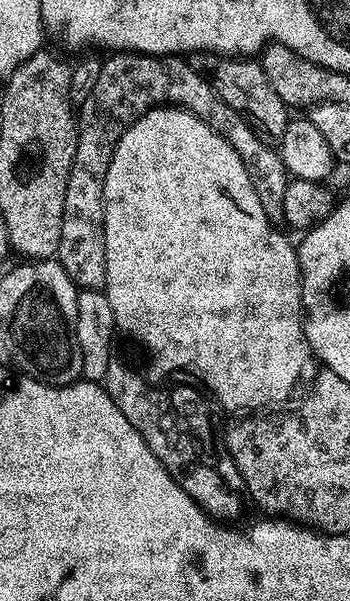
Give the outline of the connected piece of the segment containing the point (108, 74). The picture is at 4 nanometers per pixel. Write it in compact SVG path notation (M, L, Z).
M113 51L101 63L99 79L92 88L87 101L79 106L77 113L77 146L71 171L67 175L67 187L63 199L63 227L59 235L59 247L55 259L67 271L78 290L101 289L107 279L107 247L105 246L105 180L107 167L113 158L115 147L123 131L137 121L148 109L162 103L184 107L203 123L207 123L243 159L247 175L267 211L269 220L284 222L283 194L290 183L290 175L280 152L273 149L268 140L256 133L235 107L213 105L213 82L201 72L196 64L188 65L181 55L155 57L152 53L127 53Z

